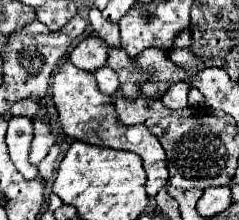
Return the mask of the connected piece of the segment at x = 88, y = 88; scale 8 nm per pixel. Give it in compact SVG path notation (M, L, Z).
M65 61L59 67L57 75L53 77L53 101L55 101L57 113L59 113L59 123L61 123L65 135L69 135L77 141L83 141L83 143L105 145L111 149L123 149L123 151L137 153L143 161L143 169L147 171L145 189L147 189L147 195L151 195L151 197L155 197L157 191L163 185L167 185L169 175L167 175L165 151L163 151L161 143L143 125L127 127L127 125L119 123L113 103L111 103L111 97L97 89L97 81L95 81L93 73L83 73L83 69L75 69L75 65L71 65L71 61Z

